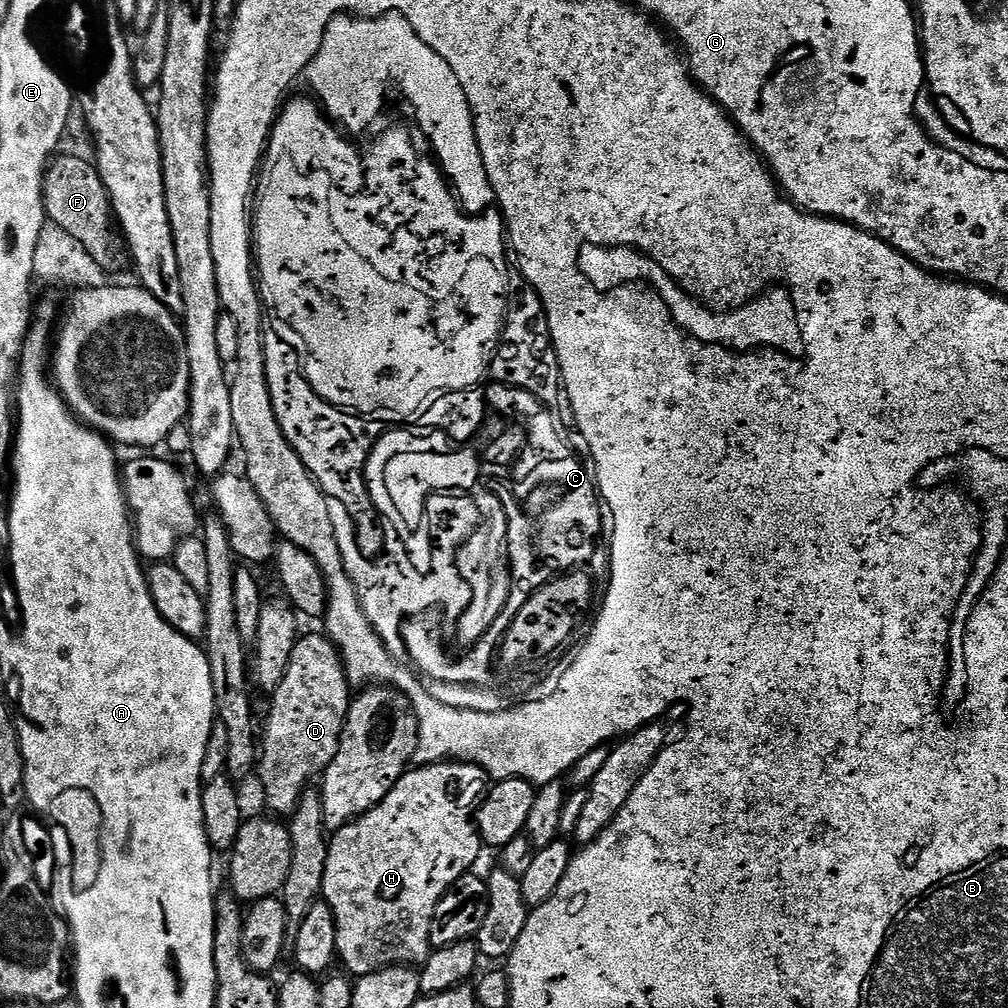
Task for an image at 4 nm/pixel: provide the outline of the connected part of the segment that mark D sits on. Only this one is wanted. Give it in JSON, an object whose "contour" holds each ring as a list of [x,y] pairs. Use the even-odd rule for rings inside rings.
{"contour":[[[304,636],[297,639],[294,654],[282,686],[271,693],[272,709],[268,721],[262,724],[262,751],[258,756],[258,776],[268,799],[269,813],[280,818],[291,817],[300,796],[321,775],[338,754],[340,735],[348,717],[350,685],[344,672],[340,649],[324,636]]]}

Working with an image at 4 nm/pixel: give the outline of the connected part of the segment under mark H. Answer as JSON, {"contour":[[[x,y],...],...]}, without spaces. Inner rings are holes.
{"contour":[[[437,762],[434,764],[421,763],[420,768],[413,767],[405,771],[403,778],[397,782],[373,808],[361,816],[359,820],[352,820],[346,826],[335,829],[328,846],[328,857],[326,858],[326,878],[324,879],[324,890],[322,893],[323,903],[334,910],[336,919],[336,954],[339,963],[344,963],[349,968],[347,971],[353,977],[369,976],[383,968],[395,968],[397,966],[420,966],[432,955],[434,949],[431,944],[431,920],[434,918],[435,907],[439,900],[447,894],[448,888],[458,882],[463,875],[471,873],[474,866],[472,863],[480,856],[482,841],[480,831],[476,829],[476,809],[480,807],[480,801],[484,799],[489,787],[490,777],[478,764],[471,762]]]}

